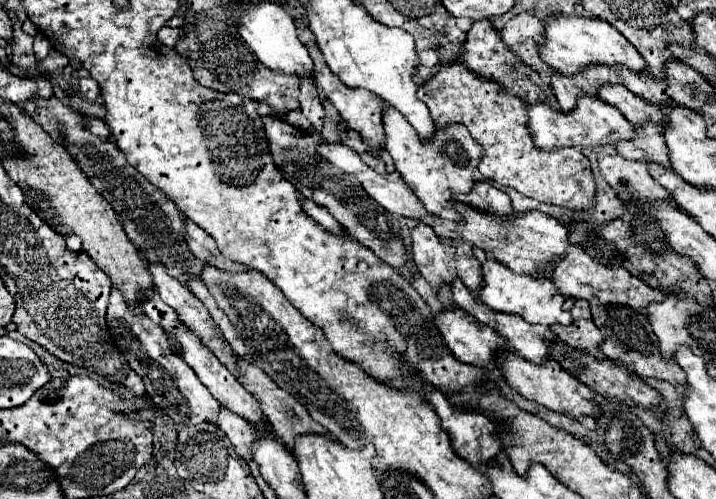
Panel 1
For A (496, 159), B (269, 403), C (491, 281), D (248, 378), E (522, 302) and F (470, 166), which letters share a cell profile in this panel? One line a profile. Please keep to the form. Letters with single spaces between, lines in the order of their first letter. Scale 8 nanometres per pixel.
A
B D
C E
F

